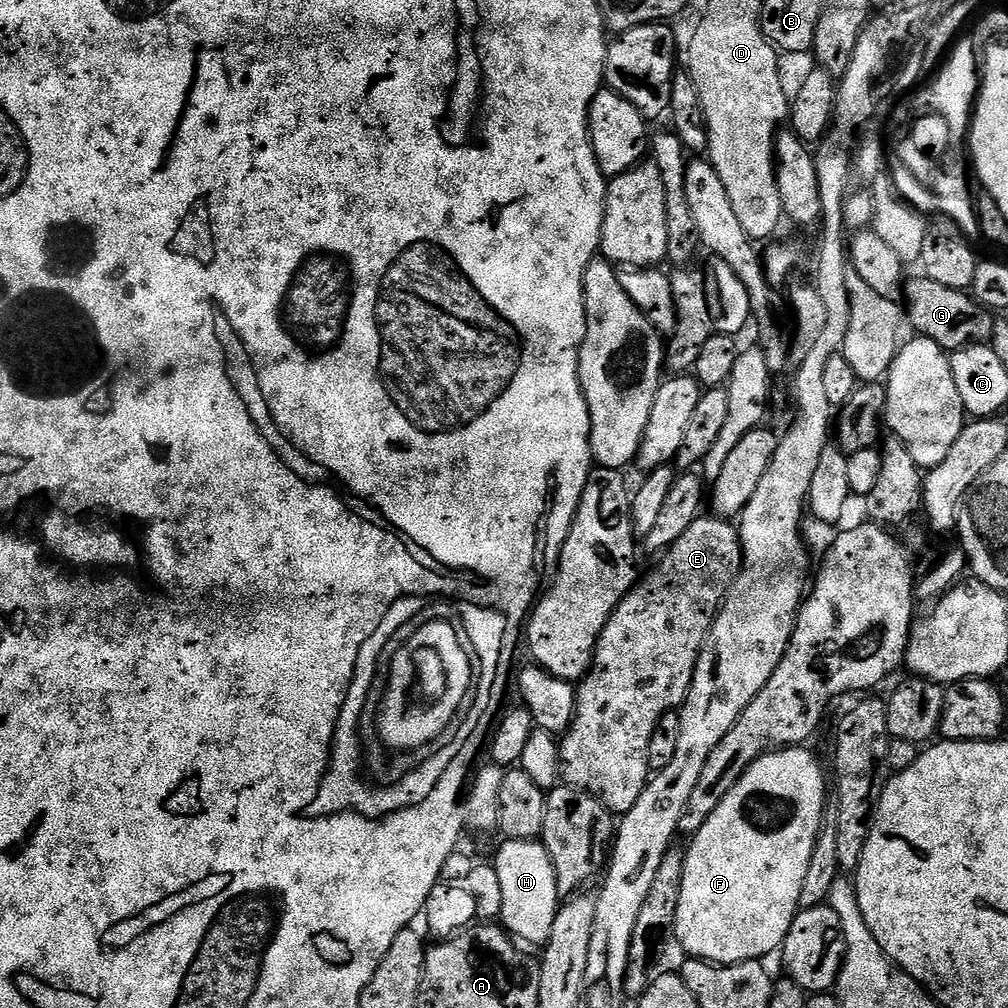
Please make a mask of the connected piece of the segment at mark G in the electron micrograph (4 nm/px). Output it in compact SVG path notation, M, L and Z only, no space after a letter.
M922 274L909 279L902 293L906 305L906 320L916 327L921 336L938 342L938 346L949 353L957 352L970 344L988 344L994 331L994 316L989 309L976 303L967 291L941 286L939 282L930 282Z

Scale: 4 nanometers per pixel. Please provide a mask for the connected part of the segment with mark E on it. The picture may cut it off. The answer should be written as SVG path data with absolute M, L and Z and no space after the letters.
M702 514L674 542L672 547L667 549L659 557L660 565L656 572L648 576L648 581L637 583L636 587L621 600L619 606L612 611L612 616L608 620L608 625L602 630L602 634L596 643L596 653L592 659L592 668L583 680L579 681L576 688L576 714L572 719L572 725L568 731L563 733L560 745L560 771L565 785L573 788L582 788L592 796L597 796L599 800L608 807L609 812L613 814L623 814L638 802L638 794L647 786L650 779L650 769L648 767L648 755L650 754L650 738L654 734L654 726L668 712L679 709L684 701L688 699L688 691L694 678L696 663L700 660L700 654L704 651L708 637L712 635L712 623L720 612L720 606L724 603L727 595L732 590L732 584L736 580L742 567L742 549L740 547L740 529L731 519L721 518L715 514Z

